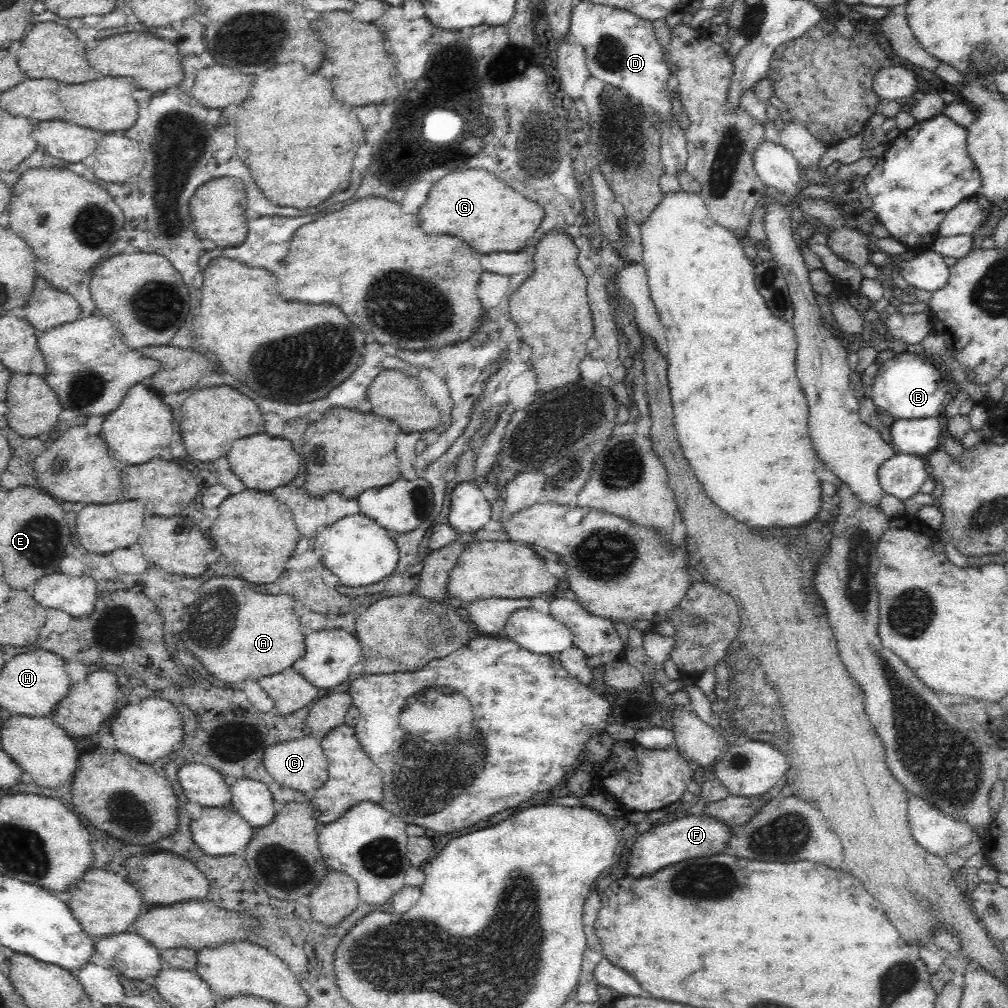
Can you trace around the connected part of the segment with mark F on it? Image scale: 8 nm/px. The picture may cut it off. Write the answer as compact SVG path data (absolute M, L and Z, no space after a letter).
M688 814L671 822L653 824L644 831L644 834L638 834L636 837L627 867L628 876L638 879L642 875L655 874L660 868L686 858L723 853L729 846L732 828L719 818L712 818L707 814Z

